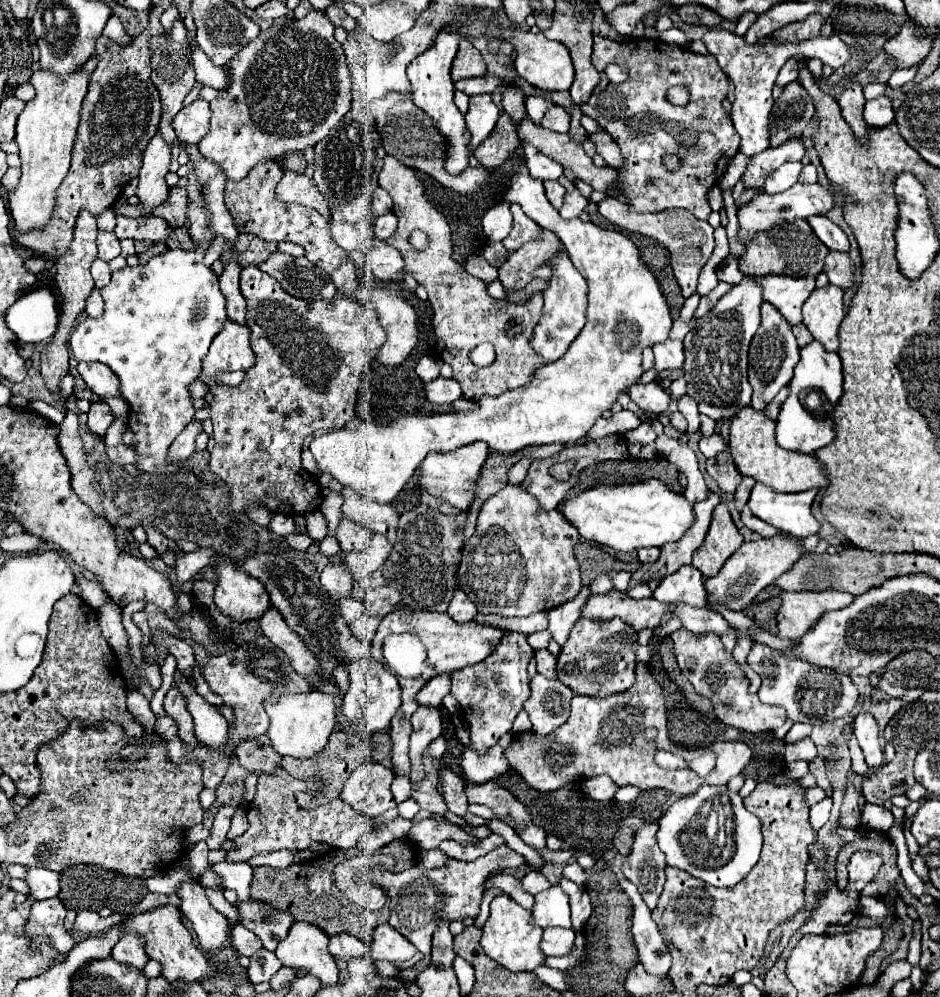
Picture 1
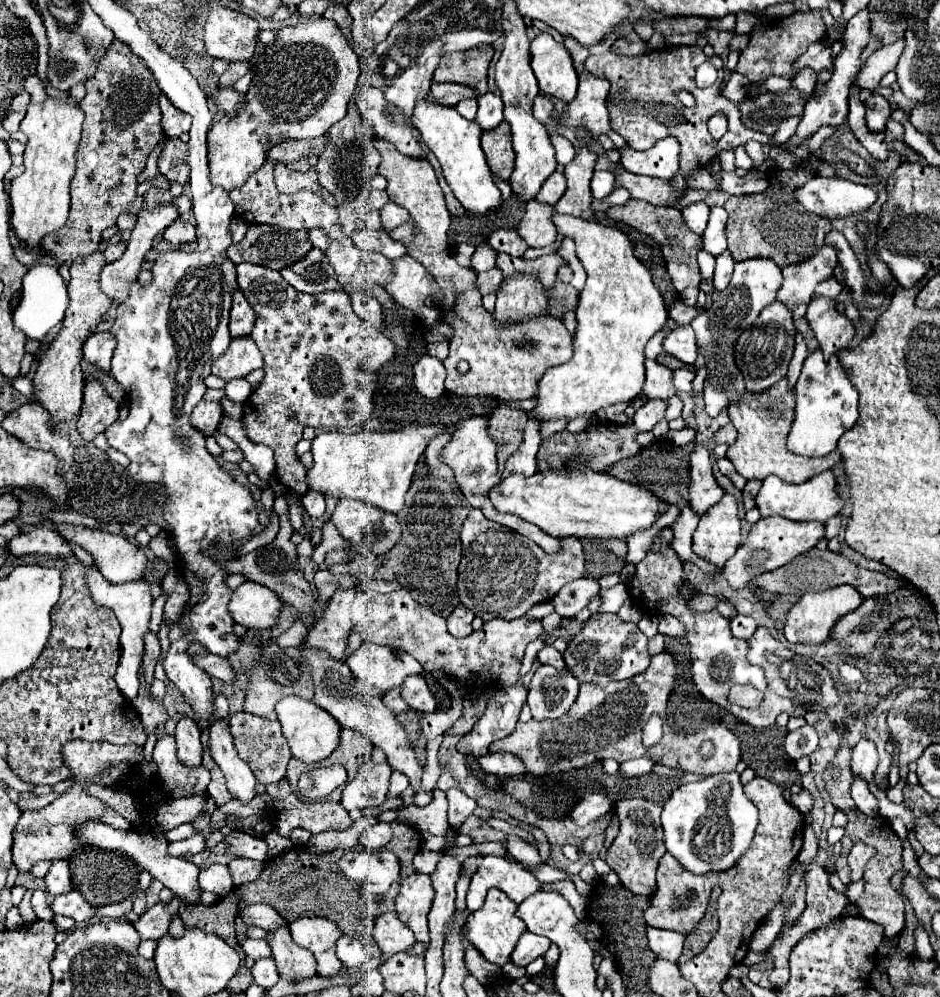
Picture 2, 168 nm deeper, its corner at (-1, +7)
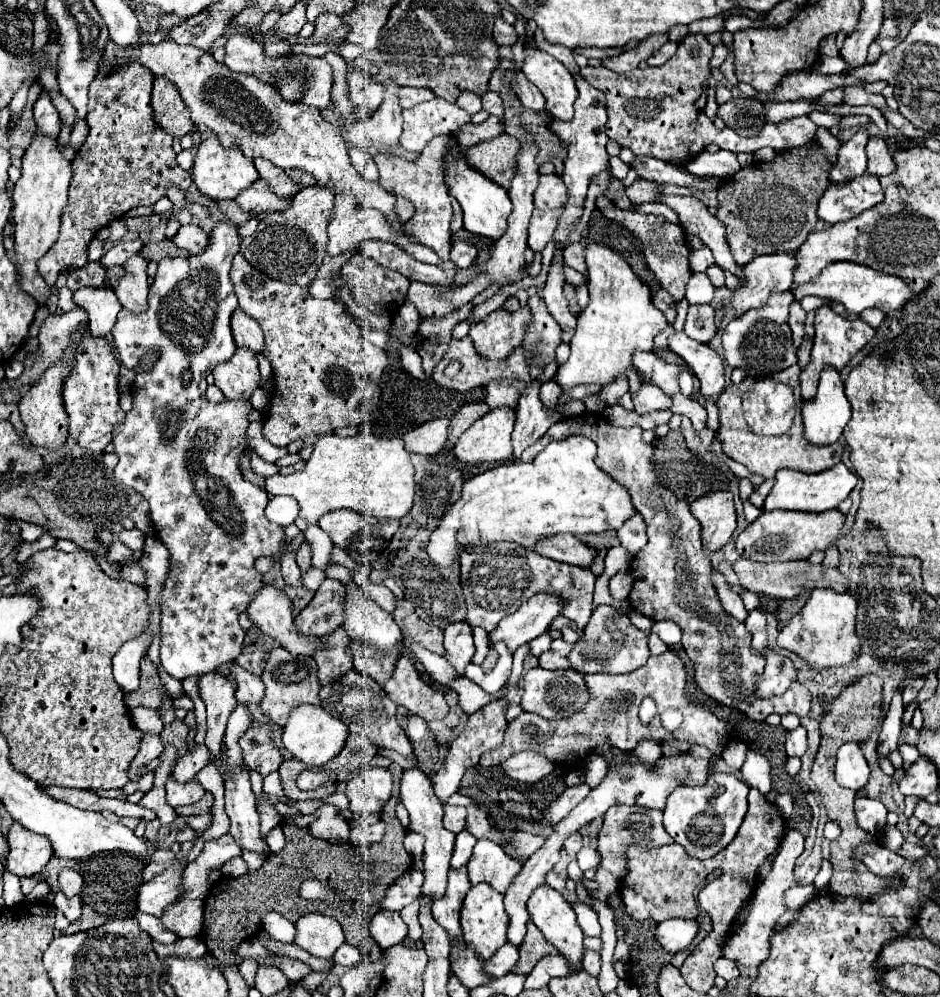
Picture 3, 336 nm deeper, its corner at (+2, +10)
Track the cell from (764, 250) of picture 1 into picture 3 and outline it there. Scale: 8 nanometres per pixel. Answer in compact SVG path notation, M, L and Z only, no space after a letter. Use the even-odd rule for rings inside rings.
M816 140L800 146L778 150L770 162L754 162L718 188L716 218L726 226L726 240L738 266L762 254L778 254L798 250L818 222L816 206L828 186L830 162ZM772 168L786 168L772 170Z

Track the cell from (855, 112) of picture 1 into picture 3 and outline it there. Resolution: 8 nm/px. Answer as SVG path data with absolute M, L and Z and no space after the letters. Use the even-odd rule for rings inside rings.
M872 136L866 144L868 154L868 172L874 176L888 176L896 170L892 154L882 136Z

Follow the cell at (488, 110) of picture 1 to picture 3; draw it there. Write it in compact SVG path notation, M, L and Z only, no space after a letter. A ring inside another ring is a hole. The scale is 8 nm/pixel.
M486 92L486 94L482 96L482 104L484 104L484 110L486 110L490 116L498 116L498 118L504 116L504 106L502 106L500 94L496 94L496 92Z

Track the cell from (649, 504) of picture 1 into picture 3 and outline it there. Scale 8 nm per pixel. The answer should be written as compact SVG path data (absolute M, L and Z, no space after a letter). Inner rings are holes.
M570 436L566 440L560 440L560 442L550 442L532 462L506 462L506 464L500 464L500 466L494 466L482 474L476 474L474 478L466 480L464 486L462 486L462 496L446 510L446 514L442 516L438 528L430 534L430 542L426 546L426 552L430 556L430 560L442 568L448 568L452 566L452 562L460 556L460 552L472 552L476 546L490 546L494 542L516 542L518 546L522 546L524 550L534 550L536 542L544 540L544 538L550 538L550 536L556 536L556 534L562 534L562 532L572 532L576 536L582 536L582 534L600 534L604 530L618 530L622 526L622 522L626 522L626 518L630 518L630 514L634 514L636 510L632 508L632 502L630 502L630 494L618 484L614 482L606 472L598 470L598 466L594 464L594 456L596 456L596 446L590 438L586 436Z

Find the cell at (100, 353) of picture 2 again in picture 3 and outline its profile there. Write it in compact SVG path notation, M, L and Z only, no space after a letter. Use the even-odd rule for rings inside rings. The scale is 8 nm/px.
M80 288L74 292L72 300L76 306L88 312L90 332L94 336L106 336L112 330L116 316L122 308L110 288Z

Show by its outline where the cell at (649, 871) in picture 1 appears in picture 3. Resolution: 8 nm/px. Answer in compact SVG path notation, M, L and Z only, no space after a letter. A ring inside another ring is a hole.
M612 806L604 814L602 830L598 832L598 852L602 856L600 866L610 870L618 880L622 874L626 874L626 856L624 850L630 844L642 844L642 846L662 846L672 844L672 836L662 826L662 812L660 810L646 810L642 806Z

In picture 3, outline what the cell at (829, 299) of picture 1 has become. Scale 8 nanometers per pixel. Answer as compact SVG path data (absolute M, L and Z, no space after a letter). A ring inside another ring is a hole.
M822 306L816 310L816 336L814 336L814 346L812 346L812 354L810 354L810 362L808 366L800 372L800 388L802 388L802 400L812 400L816 396L816 388L818 388L818 380L820 380L820 372L824 370L824 366L832 366L838 372L848 364L848 360L858 354L872 338L874 338L874 328L868 326L864 320L846 320L838 314L834 314L830 310L830 306Z

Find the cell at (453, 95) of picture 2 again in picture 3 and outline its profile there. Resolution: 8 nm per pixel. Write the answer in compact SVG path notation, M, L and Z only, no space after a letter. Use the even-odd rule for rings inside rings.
M400 88L398 98L400 98L402 108L410 108L410 106L416 106L424 100L434 98L434 94L430 90L424 90L424 88Z

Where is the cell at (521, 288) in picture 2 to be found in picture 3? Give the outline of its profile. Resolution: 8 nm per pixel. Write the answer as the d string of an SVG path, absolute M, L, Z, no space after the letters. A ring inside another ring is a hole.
M504 308L494 310L482 322L474 324L468 332L478 356L488 360L504 360L520 346L526 324L530 322L530 308L506 312Z

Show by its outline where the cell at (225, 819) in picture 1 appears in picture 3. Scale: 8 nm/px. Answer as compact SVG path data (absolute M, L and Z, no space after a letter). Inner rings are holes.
M220 670L202 674L198 686L200 686L200 698L208 710L206 746L212 752L212 760L214 760L216 754L220 752L220 742L226 730L226 722L238 702L234 698L232 682Z

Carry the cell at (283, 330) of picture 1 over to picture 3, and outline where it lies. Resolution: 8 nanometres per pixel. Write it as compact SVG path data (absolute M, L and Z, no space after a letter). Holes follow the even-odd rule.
M242 254L234 256L230 278L240 308L262 328L266 358L276 372L272 406L264 412L264 436L286 446L306 436L324 436L334 428L358 426L378 408L380 378L388 364L386 352L368 344L346 308L330 298L310 298L306 288L284 284L254 270Z

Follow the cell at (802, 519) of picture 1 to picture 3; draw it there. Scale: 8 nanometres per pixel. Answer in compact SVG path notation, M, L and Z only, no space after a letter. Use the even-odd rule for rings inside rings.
M840 462L818 474L804 474L794 470L778 470L776 484L768 494L762 510L802 510L802 512L826 512L838 508L838 504L852 492L856 486L856 476Z

